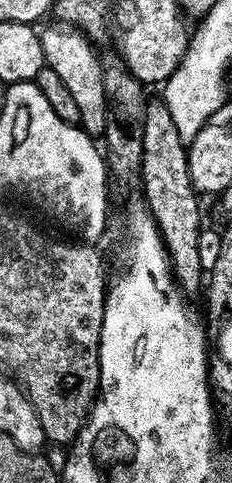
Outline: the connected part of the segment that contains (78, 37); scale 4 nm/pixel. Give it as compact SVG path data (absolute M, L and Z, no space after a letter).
M54 24L40 33L41 50L46 69L57 72L58 78L69 88L73 101L81 111L79 126L92 136L103 136L107 133L107 101L105 100L105 62L99 59L94 50L92 39L88 38L76 26Z

